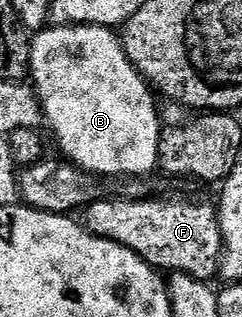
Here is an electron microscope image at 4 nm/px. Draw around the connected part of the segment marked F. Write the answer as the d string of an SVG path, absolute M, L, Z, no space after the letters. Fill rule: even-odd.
M102 196L85 207L84 222L95 232L128 230L134 240L134 251L162 272L190 274L203 280L217 275L222 261L222 226L218 223L218 212L206 202L193 202L190 198L107 198Z

